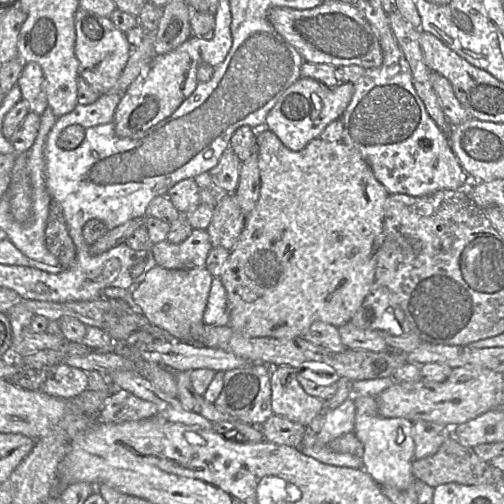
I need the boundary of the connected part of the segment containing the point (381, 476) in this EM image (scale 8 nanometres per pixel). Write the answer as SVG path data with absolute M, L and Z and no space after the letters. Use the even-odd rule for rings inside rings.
M351 396L355 404L353 433L362 444L362 469L379 485L399 490L407 489L414 481L411 464L414 460L412 422L403 418L384 418L378 413L376 398Z

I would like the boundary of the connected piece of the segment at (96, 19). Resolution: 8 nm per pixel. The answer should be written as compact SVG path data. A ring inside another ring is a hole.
M78 8L74 16L75 56L79 61L79 76L99 94L107 93L119 79L131 54L126 34L109 17Z

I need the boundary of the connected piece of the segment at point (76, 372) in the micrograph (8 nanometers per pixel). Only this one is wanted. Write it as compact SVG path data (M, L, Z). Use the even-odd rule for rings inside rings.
M60 363L49 367L47 379L42 387L44 393L70 400L88 389L88 372Z

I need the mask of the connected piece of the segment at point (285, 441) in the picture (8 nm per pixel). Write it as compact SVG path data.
M274 414L259 428L264 441L293 448L298 448L301 445L306 433L304 426Z

